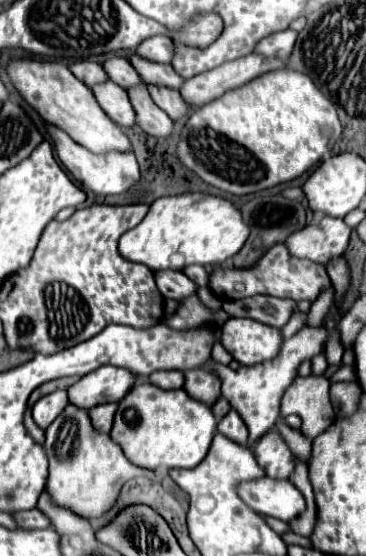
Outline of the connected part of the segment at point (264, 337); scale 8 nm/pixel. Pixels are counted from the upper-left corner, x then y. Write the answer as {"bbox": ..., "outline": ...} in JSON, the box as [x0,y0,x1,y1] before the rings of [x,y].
{"bbox":[221,319,283,365],"outline":[[[227,319],[221,327],[221,343],[241,365],[259,365],[279,355],[283,333],[255,319]]]}

